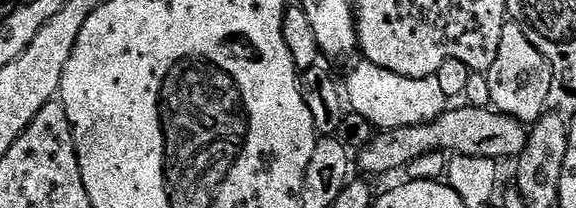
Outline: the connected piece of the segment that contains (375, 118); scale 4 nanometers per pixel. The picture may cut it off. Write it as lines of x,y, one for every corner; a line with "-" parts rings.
358,61
359,64
343,82
343,90
347,95
347,106
352,113
363,116
377,130
394,130
404,126
415,126
431,122
444,114
447,100
443,96
443,88
439,88
436,76
431,78
408,78
399,76
387,68
379,68
374,62

